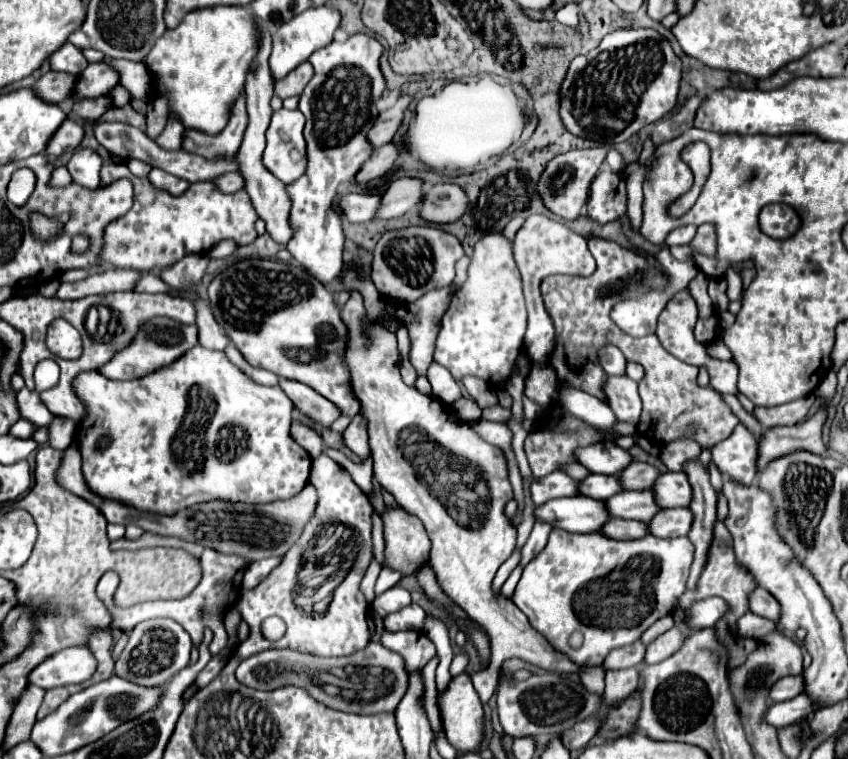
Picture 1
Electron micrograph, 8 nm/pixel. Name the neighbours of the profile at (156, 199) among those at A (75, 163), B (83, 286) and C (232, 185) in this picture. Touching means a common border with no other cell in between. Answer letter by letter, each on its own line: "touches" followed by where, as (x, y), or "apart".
A: touches (100, 173)
B: touches (127, 268)
C: touches (225, 192)

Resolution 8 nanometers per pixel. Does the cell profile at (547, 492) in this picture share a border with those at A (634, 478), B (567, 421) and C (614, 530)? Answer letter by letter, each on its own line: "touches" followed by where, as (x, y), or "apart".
A: apart
B: touches (546, 474)
C: apart

